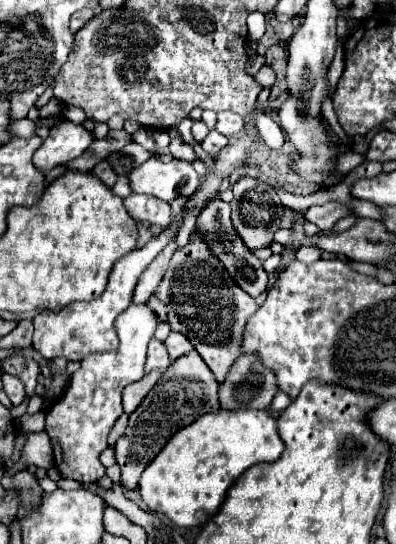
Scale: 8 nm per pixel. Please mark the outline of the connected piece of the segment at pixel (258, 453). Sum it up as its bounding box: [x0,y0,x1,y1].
[140,410,284,526]

